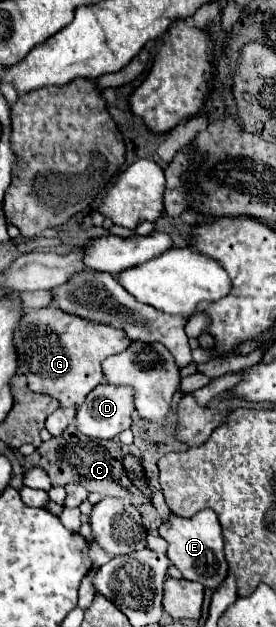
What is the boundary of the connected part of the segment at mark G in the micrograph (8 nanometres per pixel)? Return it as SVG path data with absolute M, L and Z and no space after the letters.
M46 307L32 311L28 309L22 317L22 325L16 333L16 349L18 349L18 373L24 373L28 377L28 387L34 393L46 393L60 401L60 405L80 405L84 403L86 395L102 383L102 361L110 355L122 353L128 349L132 341L126 337L124 329L116 329L112 325L102 325L96 321L86 321L78 315L70 315L58 307Z

